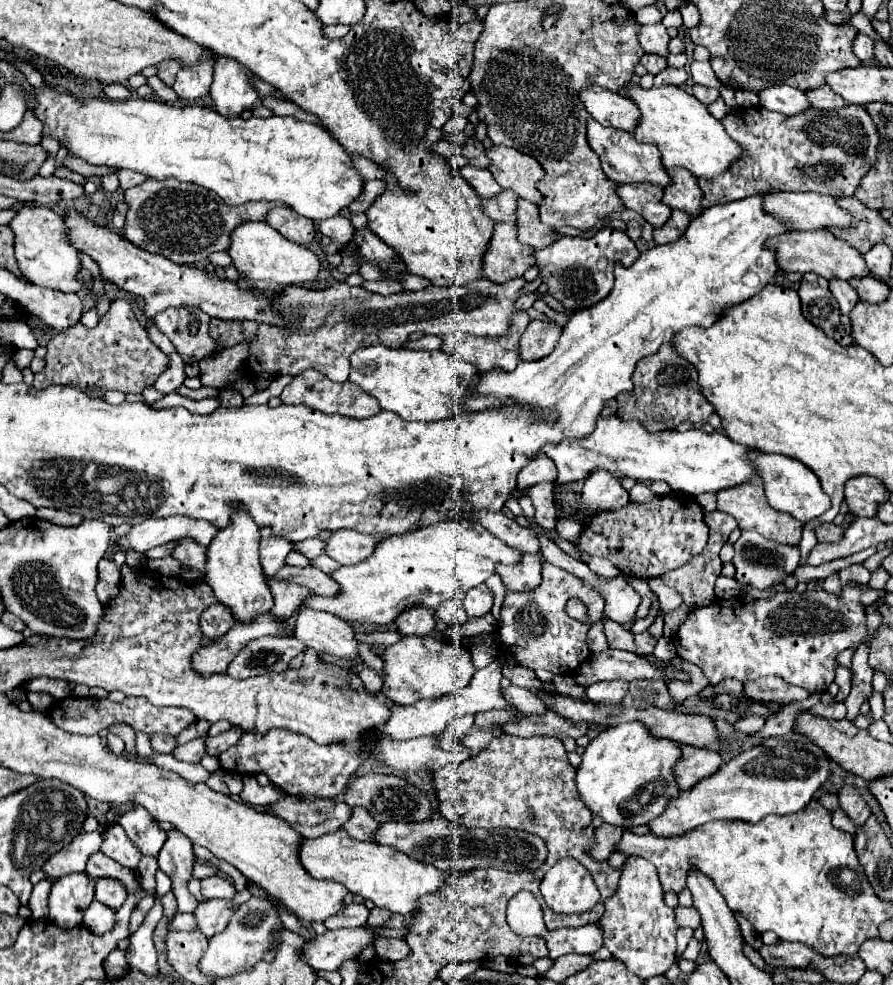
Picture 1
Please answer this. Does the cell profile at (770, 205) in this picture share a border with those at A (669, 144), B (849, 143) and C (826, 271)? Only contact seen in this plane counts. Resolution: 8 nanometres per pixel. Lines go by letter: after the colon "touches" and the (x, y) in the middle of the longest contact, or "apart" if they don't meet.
A: apart
B: touches (801, 191)
C: touches (807, 230)

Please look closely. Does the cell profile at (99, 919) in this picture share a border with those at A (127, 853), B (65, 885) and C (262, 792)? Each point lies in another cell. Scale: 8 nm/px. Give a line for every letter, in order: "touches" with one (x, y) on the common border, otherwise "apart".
A: apart
B: touches (86, 910)
C: apart

